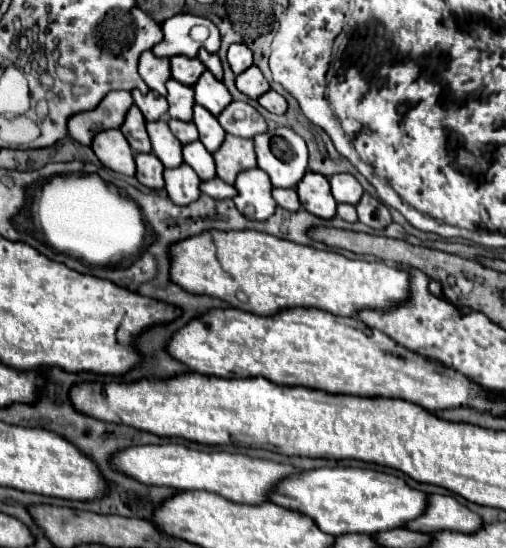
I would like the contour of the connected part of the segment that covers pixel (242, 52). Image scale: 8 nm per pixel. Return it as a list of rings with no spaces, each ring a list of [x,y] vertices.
[[[233,44],[229,48],[229,54],[227,54],[227,60],[229,60],[229,66],[235,74],[241,74],[243,70],[247,70],[251,64],[253,64],[253,54],[247,46],[243,44]]]

